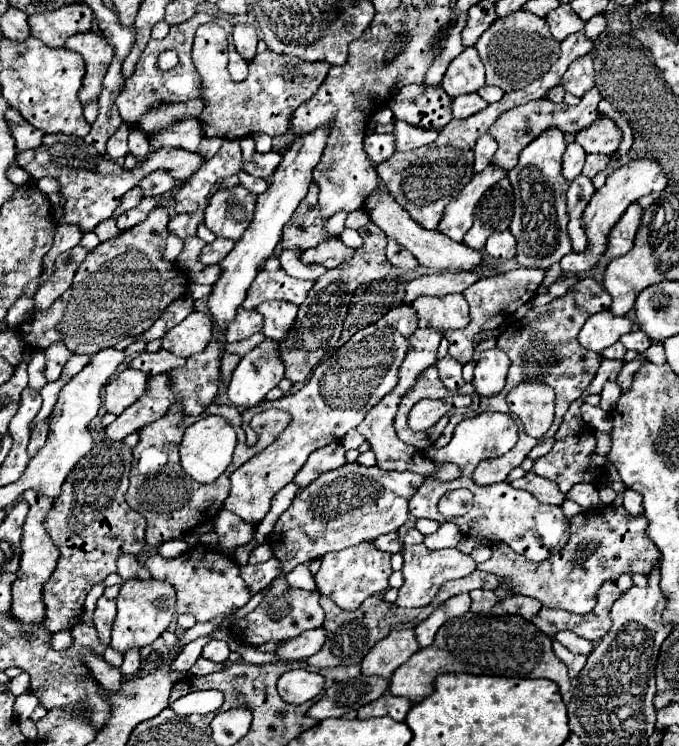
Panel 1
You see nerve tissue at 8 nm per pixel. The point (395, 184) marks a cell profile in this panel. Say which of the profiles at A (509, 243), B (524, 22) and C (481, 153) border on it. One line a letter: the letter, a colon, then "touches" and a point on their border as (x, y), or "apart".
A: apart
B: touches (541, 75)
C: touches (473, 151)

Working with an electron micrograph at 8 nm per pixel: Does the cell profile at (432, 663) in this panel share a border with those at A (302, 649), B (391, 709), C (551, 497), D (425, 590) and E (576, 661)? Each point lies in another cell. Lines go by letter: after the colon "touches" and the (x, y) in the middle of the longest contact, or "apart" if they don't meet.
A: apart
B: touches (401, 696)
C: apart
D: apart
E: touches (560, 659)

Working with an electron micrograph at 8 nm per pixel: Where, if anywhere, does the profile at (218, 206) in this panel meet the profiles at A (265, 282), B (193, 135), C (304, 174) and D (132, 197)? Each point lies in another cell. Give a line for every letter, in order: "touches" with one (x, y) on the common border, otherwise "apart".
A: apart
B: apart
C: touches (251, 220)
D: apart

